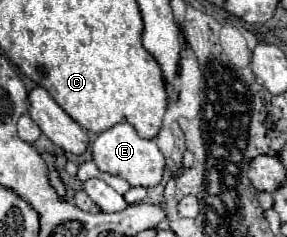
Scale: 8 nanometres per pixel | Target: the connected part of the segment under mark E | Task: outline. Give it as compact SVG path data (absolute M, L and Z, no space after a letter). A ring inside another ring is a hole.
M129 122L115 124L113 128L101 132L91 146L91 154L93 154L93 162L97 164L99 170L117 174L117 176L125 178L131 186L145 186L145 188L157 186L161 182L161 176L165 170L165 156L157 148L155 140L141 138Z

